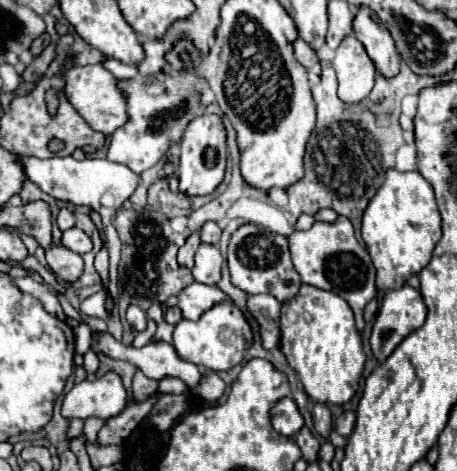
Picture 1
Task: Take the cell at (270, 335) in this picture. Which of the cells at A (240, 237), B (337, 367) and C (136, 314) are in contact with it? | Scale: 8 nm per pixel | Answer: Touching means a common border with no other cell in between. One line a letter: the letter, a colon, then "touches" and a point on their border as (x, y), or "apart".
A: touches (266, 293)
B: touches (279, 325)
C: apart

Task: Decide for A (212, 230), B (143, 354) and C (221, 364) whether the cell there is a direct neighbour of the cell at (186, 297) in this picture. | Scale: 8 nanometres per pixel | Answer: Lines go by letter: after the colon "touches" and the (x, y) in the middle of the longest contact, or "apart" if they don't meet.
A: apart
B: apart
C: touches (204, 312)

